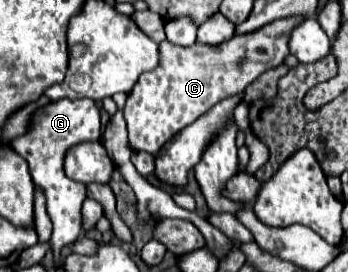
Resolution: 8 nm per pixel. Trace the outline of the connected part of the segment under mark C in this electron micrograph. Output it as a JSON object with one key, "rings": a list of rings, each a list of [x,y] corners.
{"rings":[[[307,16],[277,18],[259,30],[237,34],[231,40],[221,42],[217,46],[201,42],[195,42],[191,46],[179,46],[169,40],[163,40],[159,44],[161,52],[159,68],[155,68],[153,72],[145,72],[145,76],[137,80],[123,108],[131,148],[135,152],[143,150],[149,152],[151,156],[157,156],[161,146],[171,136],[175,136],[181,128],[197,120],[219,100],[243,92],[265,70],[283,64],[283,60],[289,56],[291,32],[303,20],[307,20]]]}

